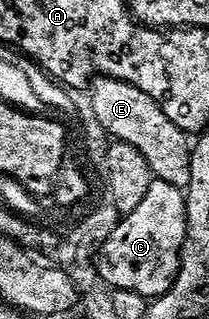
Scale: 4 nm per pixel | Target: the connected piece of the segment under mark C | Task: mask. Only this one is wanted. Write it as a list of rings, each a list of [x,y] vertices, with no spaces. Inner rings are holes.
[[[153,178],[138,208],[119,219],[113,231],[99,247],[98,274],[109,282],[112,290],[138,292],[143,298],[151,300],[159,298],[172,287],[176,271],[180,269],[184,235],[188,233],[185,197],[185,191],[181,187],[166,184],[166,180]]]

